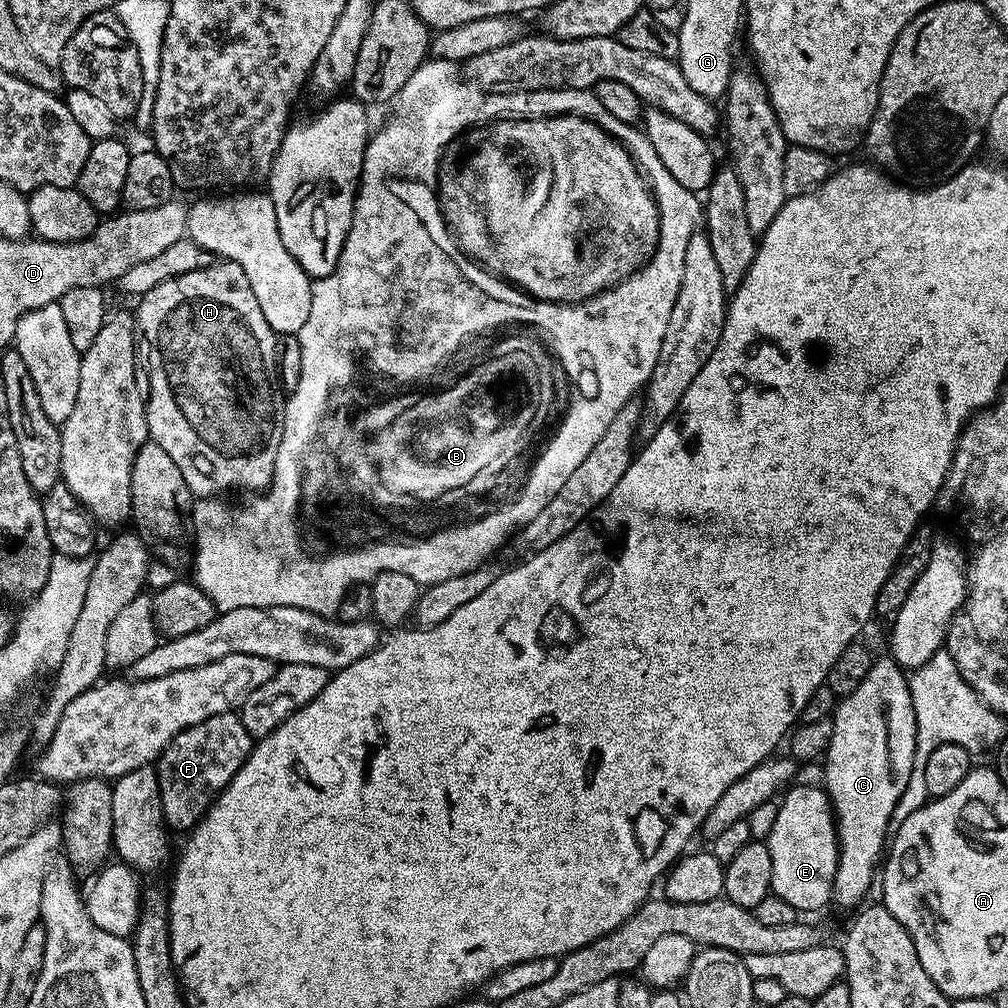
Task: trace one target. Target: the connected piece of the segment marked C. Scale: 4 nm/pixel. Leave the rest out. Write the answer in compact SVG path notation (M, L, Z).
M891 658L877 659L858 688L837 703L831 721L834 726L834 738L830 738L828 751L822 757L822 788L827 799L832 801L832 811L836 818L834 831L836 841L840 843L838 870L832 890L835 903L840 903L844 908L855 909L861 903L859 900L871 890L872 879L875 876L877 879L878 865L885 855L886 841L893 827L892 815L898 806L898 798L902 798L910 782L910 770L914 770L916 715L905 669Z

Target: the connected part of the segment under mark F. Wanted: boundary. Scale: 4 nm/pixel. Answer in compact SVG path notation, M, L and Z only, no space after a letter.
M235 711L214 714L186 730L182 730L160 753L155 761L158 790L162 794L162 814L173 833L191 833L208 814L216 795L246 762L254 750L254 738L242 726Z

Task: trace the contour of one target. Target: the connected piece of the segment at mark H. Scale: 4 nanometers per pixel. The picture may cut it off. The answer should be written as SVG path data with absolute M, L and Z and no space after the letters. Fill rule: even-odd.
M221 259L214 262L209 268L199 268L190 274L182 274L178 278L170 278L146 295L139 297L137 308L134 308L136 317L136 343L138 356L142 361L142 376L148 379L146 384L146 403L144 413L148 423L148 435L151 443L162 446L171 460L182 470L182 478L186 478L188 488L196 498L220 498L231 488L245 488L251 494L267 489L274 474L274 458L278 458L278 446L282 442L284 429L284 401L285 393L280 387L280 376L276 372L276 342L278 335L266 322L254 292L250 288L250 281L242 266L232 260Z

